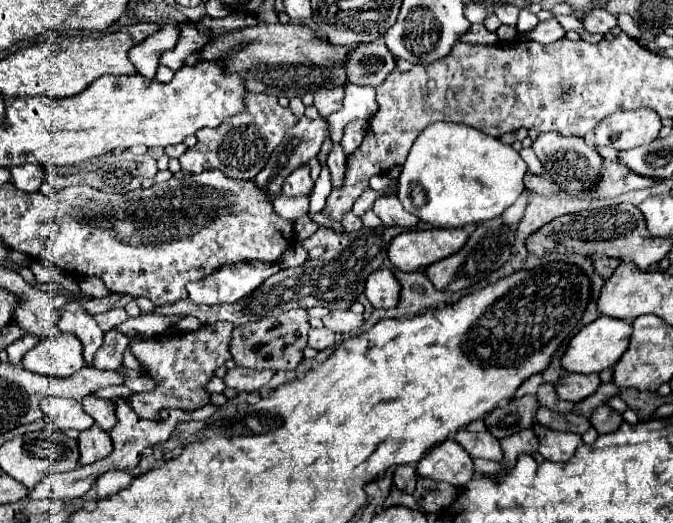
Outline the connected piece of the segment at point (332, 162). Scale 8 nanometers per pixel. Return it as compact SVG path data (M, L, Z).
M333 144L329 156L327 156L327 164L331 168L331 178L333 178L333 184L341 184L343 182L343 172L345 172L345 152L343 152L343 146L341 144Z

